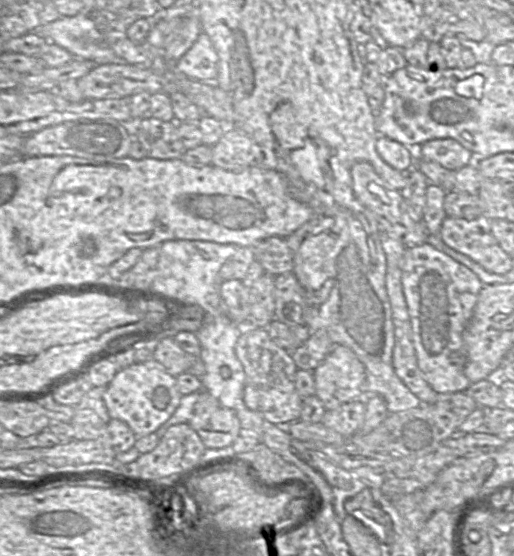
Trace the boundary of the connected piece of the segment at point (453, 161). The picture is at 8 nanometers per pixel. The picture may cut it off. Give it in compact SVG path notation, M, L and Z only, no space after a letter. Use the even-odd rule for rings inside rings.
M439 138L421 146L421 158L437 162L444 168L457 171L474 161L474 154L455 139Z

